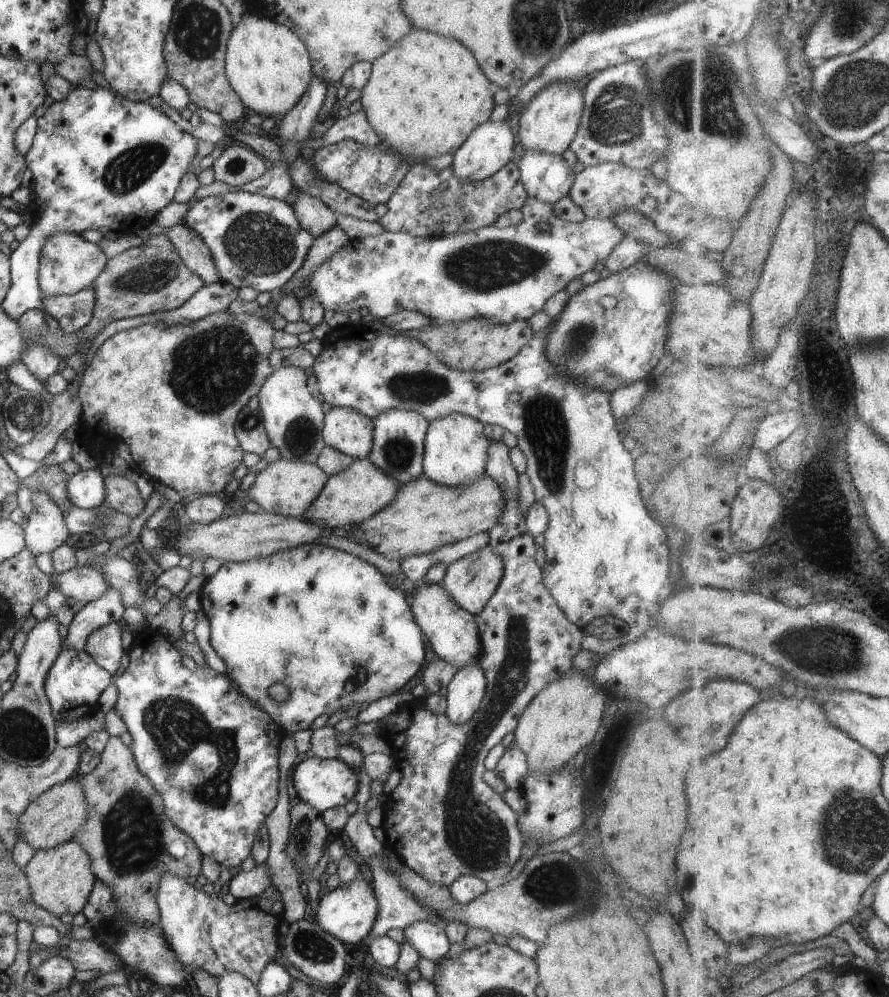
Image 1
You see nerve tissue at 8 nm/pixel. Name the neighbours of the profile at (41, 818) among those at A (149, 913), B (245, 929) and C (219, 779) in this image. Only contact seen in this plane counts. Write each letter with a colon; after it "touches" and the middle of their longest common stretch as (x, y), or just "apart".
A: touches (84, 805)
B: apart
C: apart

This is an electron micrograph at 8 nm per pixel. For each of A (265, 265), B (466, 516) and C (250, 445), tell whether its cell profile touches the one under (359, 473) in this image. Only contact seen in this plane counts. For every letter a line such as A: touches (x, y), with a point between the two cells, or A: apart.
A: apart
B: touches (380, 508)
C: apart

